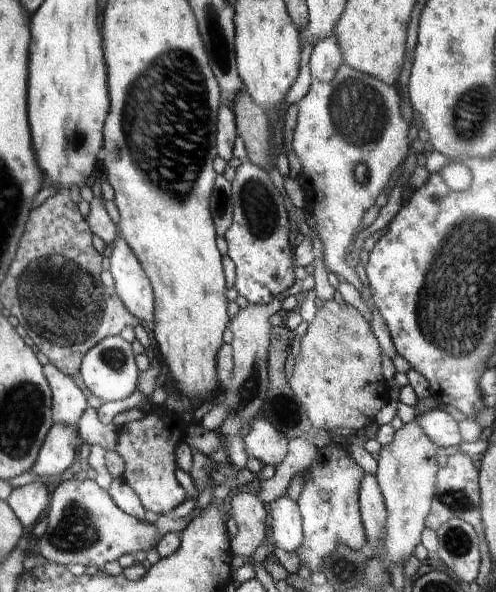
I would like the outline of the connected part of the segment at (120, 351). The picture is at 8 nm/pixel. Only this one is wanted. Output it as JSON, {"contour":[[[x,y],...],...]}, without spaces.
{"contour":[[[108,336],[98,343],[86,357],[80,370],[80,377],[84,385],[102,401],[115,402],[126,399],[138,383],[138,367],[134,361],[134,353],[130,343],[126,343],[122,337]]]}

